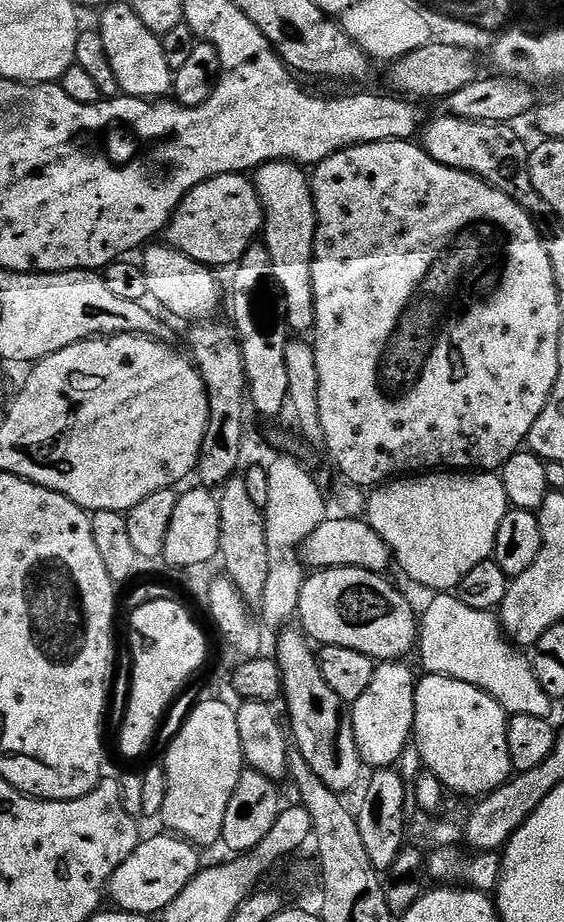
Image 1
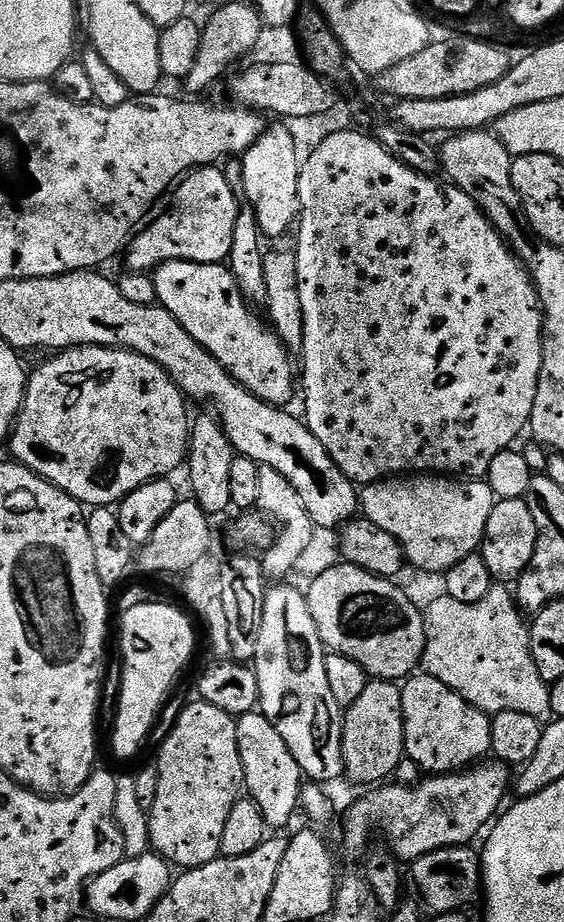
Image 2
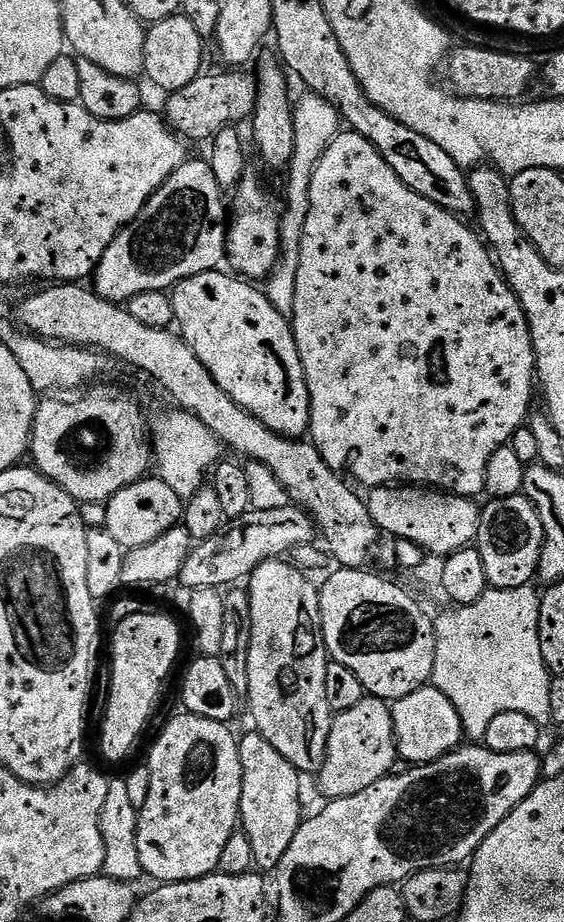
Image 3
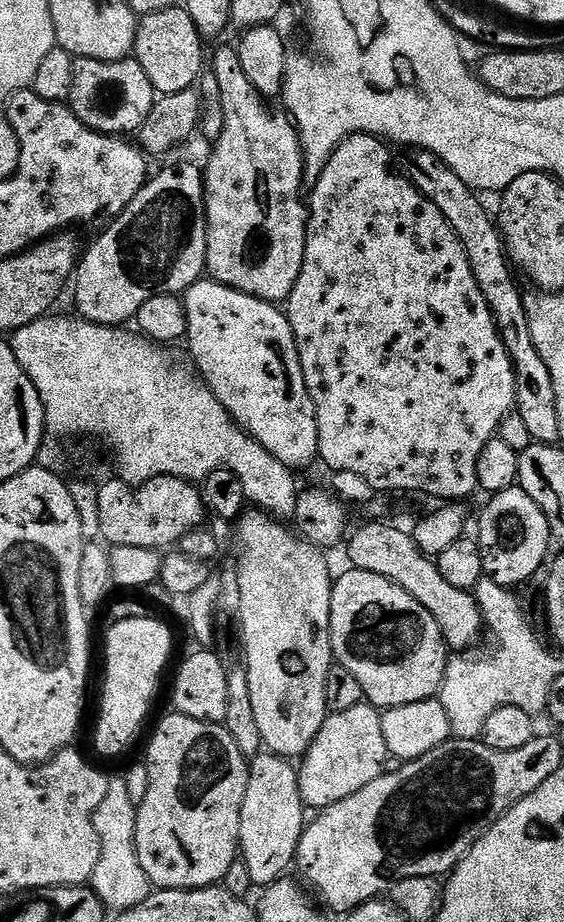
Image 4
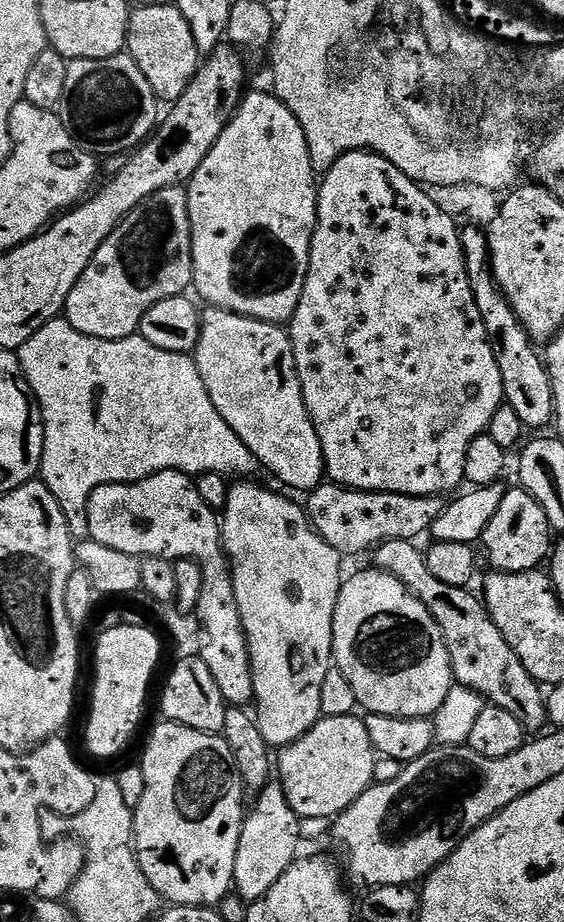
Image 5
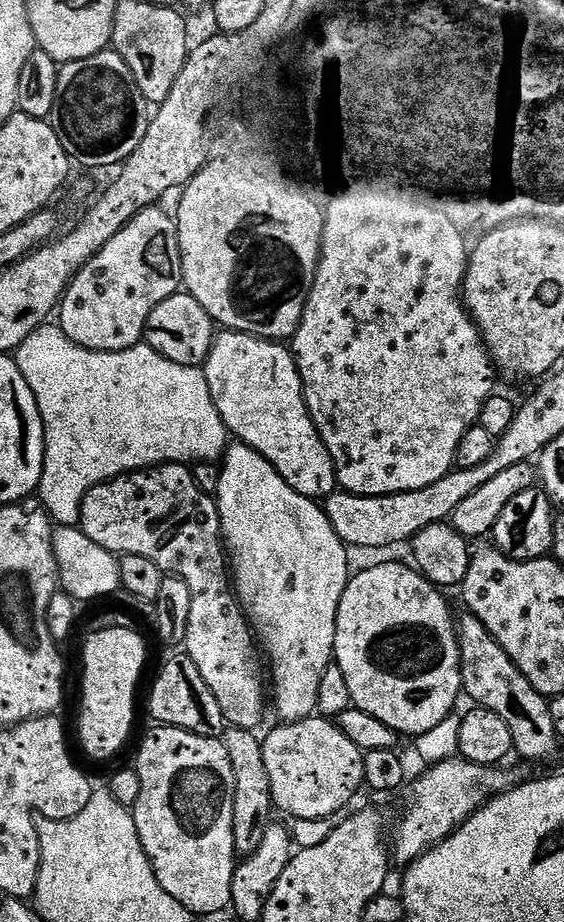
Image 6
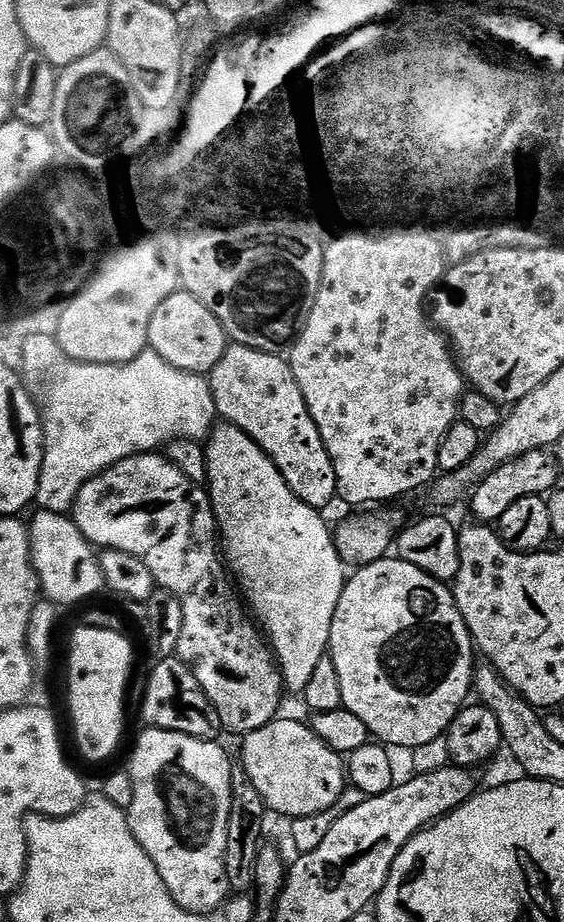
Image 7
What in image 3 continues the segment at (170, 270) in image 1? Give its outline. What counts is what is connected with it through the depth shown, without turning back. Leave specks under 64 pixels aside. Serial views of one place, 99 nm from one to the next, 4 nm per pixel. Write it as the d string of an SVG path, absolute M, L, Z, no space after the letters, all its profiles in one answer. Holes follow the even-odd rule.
M224 270L203 272L194 278L186 278L170 295L179 335L198 354L198 362L210 370L210 378L238 402L254 418L265 424L272 432L289 438L300 438L308 432L310 422L310 394L302 370L302 358L298 354L291 323L268 301L267 296L255 283L239 275L227 276Z

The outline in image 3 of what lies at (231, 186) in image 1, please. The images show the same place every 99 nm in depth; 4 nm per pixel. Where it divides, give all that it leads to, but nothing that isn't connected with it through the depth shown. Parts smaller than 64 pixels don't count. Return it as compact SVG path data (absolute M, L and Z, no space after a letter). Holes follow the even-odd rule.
M204 158L185 160L178 170L174 170L174 174L170 174L170 178L166 178L166 182L162 182L162 186L158 186L136 219L117 234L110 246L106 246L106 254L102 254L94 273L94 291L110 302L123 305L138 294L146 294L146 290L168 292L186 278L217 271L226 260L229 219L226 192L220 188L209 161Z

